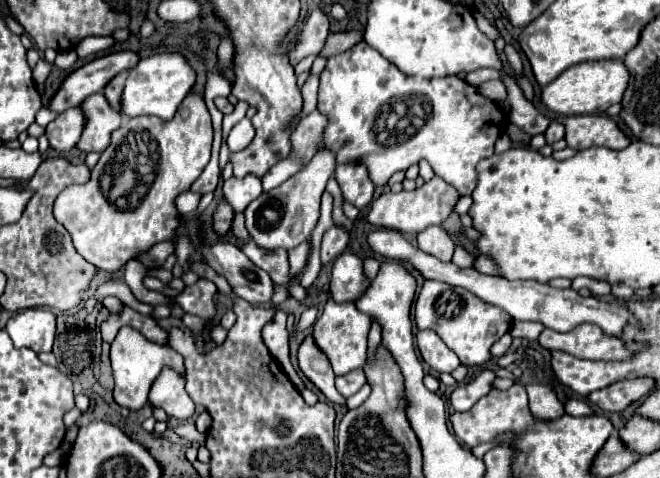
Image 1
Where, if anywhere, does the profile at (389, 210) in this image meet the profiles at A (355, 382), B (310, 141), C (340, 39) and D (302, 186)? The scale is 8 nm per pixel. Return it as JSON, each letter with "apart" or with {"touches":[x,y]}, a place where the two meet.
{"A":"apart","B":"apart","C":"apart","D":"apart"}

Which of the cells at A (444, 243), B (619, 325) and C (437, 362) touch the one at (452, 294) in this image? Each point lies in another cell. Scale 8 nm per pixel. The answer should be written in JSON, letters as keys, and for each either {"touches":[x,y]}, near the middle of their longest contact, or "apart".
{"A":"apart","B":{"touches":[473,294]},"C":{"touches":[443,342]}}

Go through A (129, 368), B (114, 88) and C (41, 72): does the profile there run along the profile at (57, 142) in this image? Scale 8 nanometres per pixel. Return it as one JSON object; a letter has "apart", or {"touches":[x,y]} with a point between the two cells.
{"A":"apart","B":"apart","C":"apart"}

